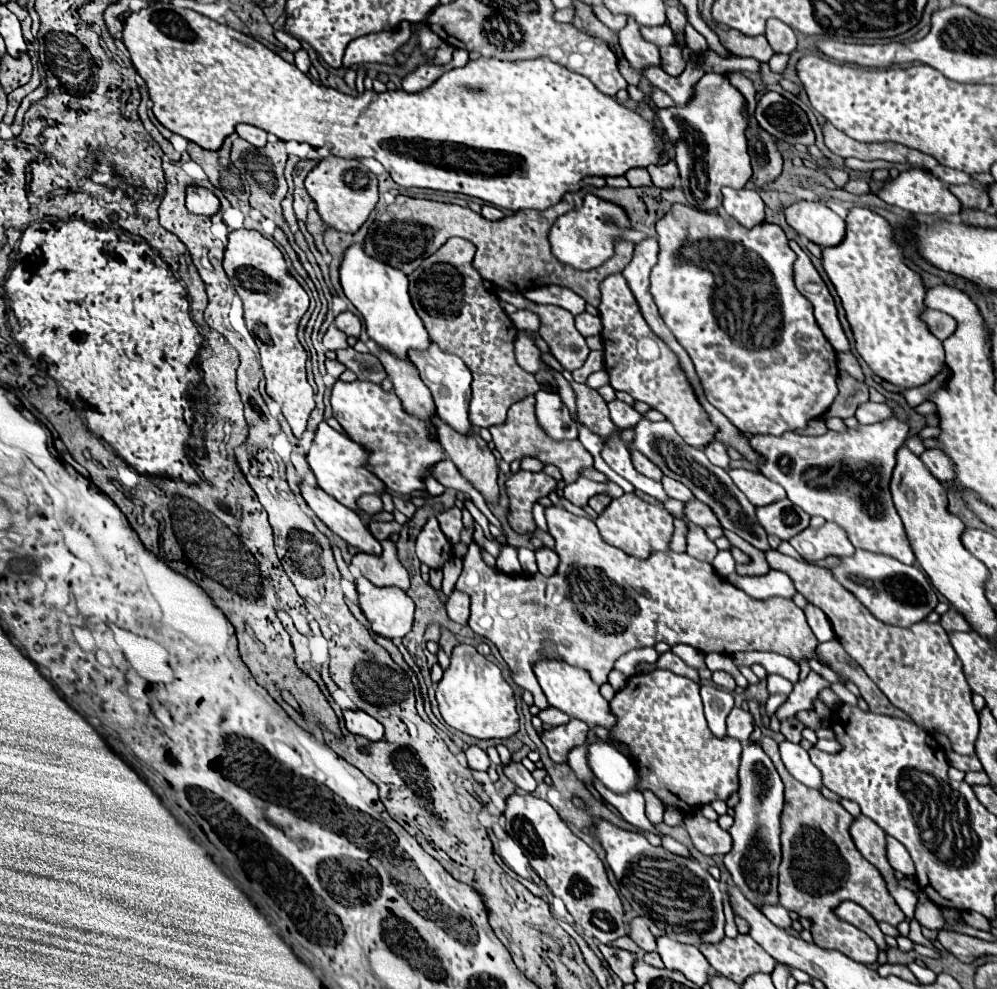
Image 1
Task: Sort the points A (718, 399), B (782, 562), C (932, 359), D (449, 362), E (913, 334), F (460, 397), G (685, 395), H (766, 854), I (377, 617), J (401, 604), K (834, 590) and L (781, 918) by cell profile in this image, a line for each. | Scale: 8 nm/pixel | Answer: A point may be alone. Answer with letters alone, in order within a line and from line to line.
A
B K
C E
D F
G
H
I J
L

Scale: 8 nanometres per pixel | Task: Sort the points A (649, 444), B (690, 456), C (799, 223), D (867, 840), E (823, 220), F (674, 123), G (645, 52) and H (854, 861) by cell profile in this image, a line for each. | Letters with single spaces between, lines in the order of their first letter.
A B
C E
D
F
G
H

